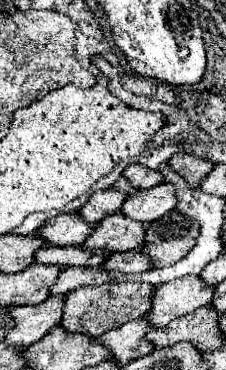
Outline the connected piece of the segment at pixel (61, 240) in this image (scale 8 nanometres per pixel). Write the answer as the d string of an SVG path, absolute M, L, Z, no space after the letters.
M77 212L73 214L57 214L49 222L45 222L39 230L51 246L81 246L87 236L95 230L93 222L83 220Z

